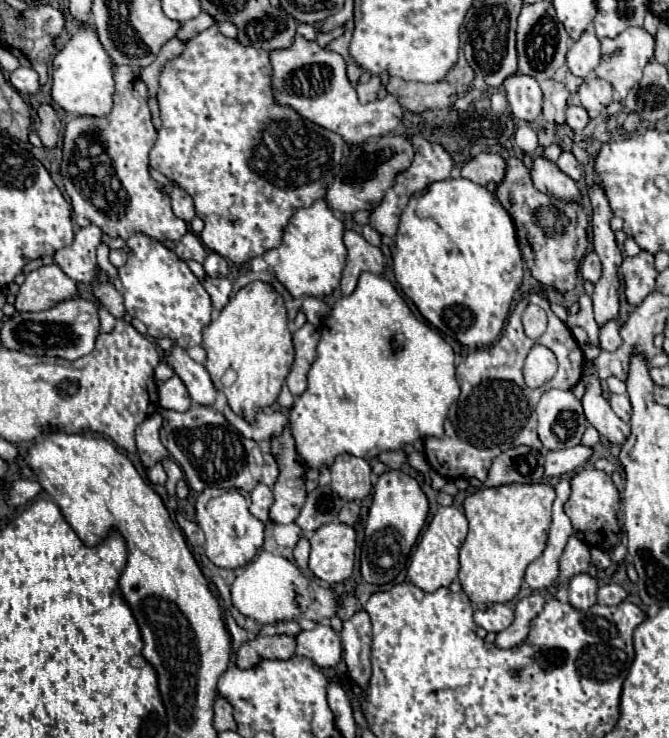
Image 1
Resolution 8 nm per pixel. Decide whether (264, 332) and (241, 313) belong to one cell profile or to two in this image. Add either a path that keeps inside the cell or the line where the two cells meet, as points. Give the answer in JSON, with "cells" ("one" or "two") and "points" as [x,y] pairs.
{"cells":"one","points":[[253,321]]}

